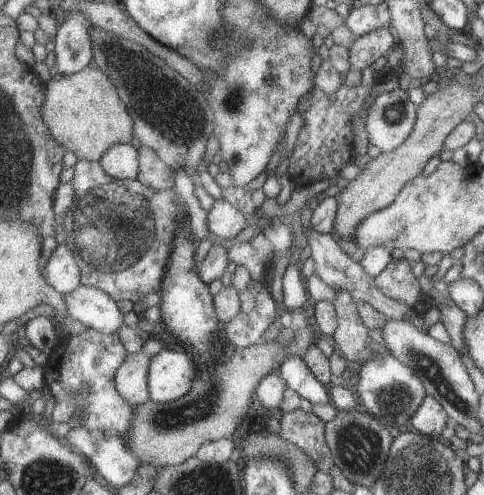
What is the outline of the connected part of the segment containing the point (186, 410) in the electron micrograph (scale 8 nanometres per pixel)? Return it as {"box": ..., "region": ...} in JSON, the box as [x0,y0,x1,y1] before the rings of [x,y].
{"box":[130,327,313,466],"region":[[[308,327],[294,330],[294,338],[282,345],[277,340],[262,341],[248,348],[236,348],[228,362],[214,364],[214,370],[206,370],[200,365],[204,374],[196,380],[192,390],[179,400],[160,403],[150,401],[134,408],[134,424],[130,426],[130,450],[138,456],[142,464],[156,466],[175,466],[197,456],[204,442],[221,439],[232,439],[238,432],[240,424],[246,420],[252,408],[252,394],[257,394],[260,382],[272,374],[272,370],[280,370],[282,362],[288,356],[301,356],[310,350],[313,332]]]}

